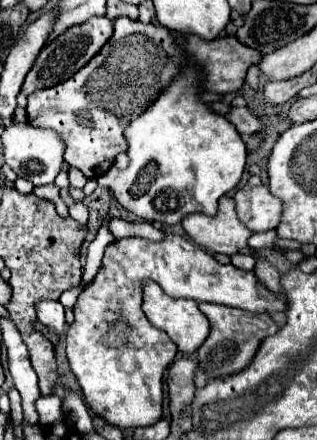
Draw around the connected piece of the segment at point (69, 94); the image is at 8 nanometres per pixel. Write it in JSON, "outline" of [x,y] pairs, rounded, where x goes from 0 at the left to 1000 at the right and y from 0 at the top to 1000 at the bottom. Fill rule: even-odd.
{"outline":[[[401,36],[363,41],[356,55],[363,55],[356,82],[338,91],[325,114],[312,114],[287,132],[287,141],[274,150],[262,150],[218,182],[167,195],[167,200],[117,205],[110,214],[91,218],[91,232],[85,232],[85,273],[117,291],[155,291],[155,295],[180,300],[205,327],[205,368],[218,377],[249,382],[274,405],[312,405],[319,395],[331,395],[350,382],[350,373],[363,368],[363,355],[375,345],[401,341],[401,318],[388,309],[394,291],[413,282],[413,273],[426,273],[438,259],[451,259],[502,223],[502,214],[521,205],[527,186],[539,191],[584,159],[590,145],[609,145],[615,159],[634,168],[640,205],[678,209],[678,214],[722,214],[722,209],[748,209],[767,195],[767,182],[773,182],[767,173],[779,168],[779,155],[792,145],[817,145],[817,136],[823,136],[823,123],[804,123],[804,114],[785,114],[779,105],[767,105],[741,82],[710,82],[710,86],[678,86],[678,91],[640,91],[615,77],[571,82],[514,59],[451,55],[451,50],[413,45]],[[262,250],[281,259],[287,286],[256,277],[249,255],[262,255]]]}

